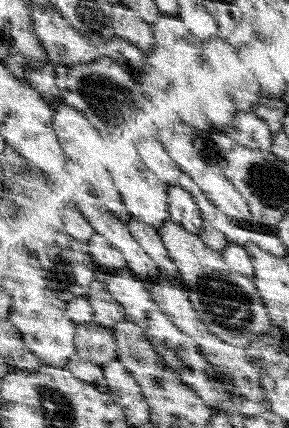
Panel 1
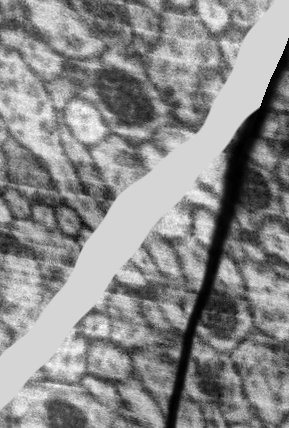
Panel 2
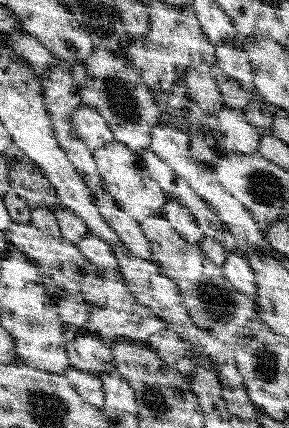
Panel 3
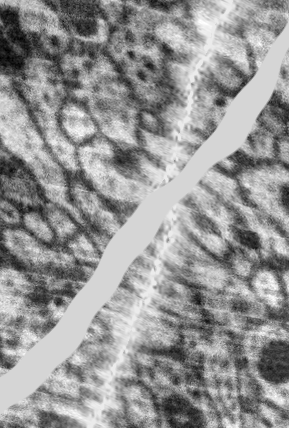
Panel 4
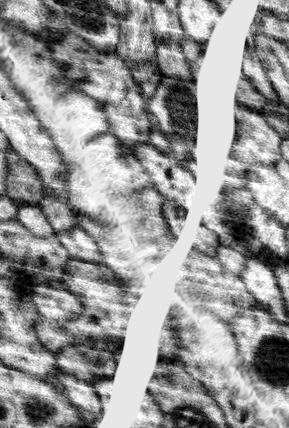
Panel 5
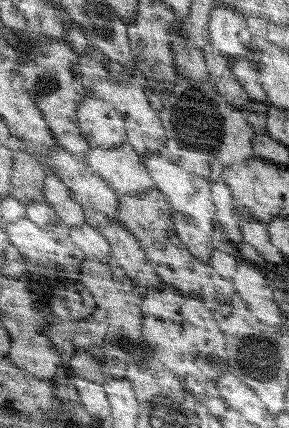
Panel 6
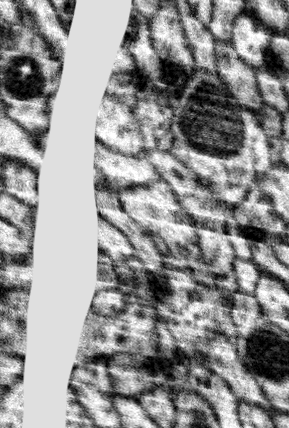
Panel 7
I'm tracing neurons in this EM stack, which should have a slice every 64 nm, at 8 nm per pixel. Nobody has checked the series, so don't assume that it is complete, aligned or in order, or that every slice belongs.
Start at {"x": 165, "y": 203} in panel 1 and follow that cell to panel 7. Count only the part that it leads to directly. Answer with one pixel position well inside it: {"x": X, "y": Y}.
{"x": 118, "y": 171}

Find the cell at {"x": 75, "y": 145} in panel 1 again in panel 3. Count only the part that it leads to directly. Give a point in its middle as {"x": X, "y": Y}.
{"x": 90, "y": 124}

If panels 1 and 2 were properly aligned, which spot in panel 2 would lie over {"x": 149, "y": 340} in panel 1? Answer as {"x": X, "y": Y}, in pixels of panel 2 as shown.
{"x": 170, "y": 361}

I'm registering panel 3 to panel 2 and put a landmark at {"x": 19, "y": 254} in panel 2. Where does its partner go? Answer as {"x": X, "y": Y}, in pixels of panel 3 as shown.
{"x": 19, "y": 261}

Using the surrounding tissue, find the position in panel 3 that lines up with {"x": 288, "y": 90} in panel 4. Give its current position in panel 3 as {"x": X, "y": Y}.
{"x": 275, "y": 90}

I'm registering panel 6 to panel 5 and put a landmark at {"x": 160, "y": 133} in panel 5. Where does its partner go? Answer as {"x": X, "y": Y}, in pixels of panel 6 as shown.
{"x": 169, "y": 140}

